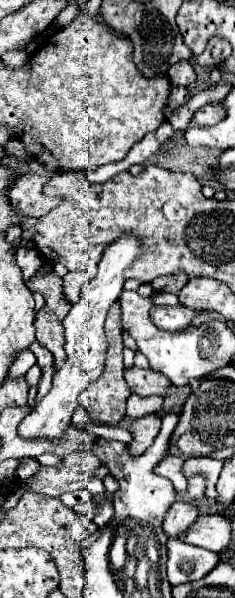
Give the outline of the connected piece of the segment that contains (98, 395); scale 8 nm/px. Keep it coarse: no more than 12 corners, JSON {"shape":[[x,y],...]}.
{"shape":[[120,304],[106,318],[106,368],[80,394],[96,424],[118,424],[132,394],[124,380]]}

